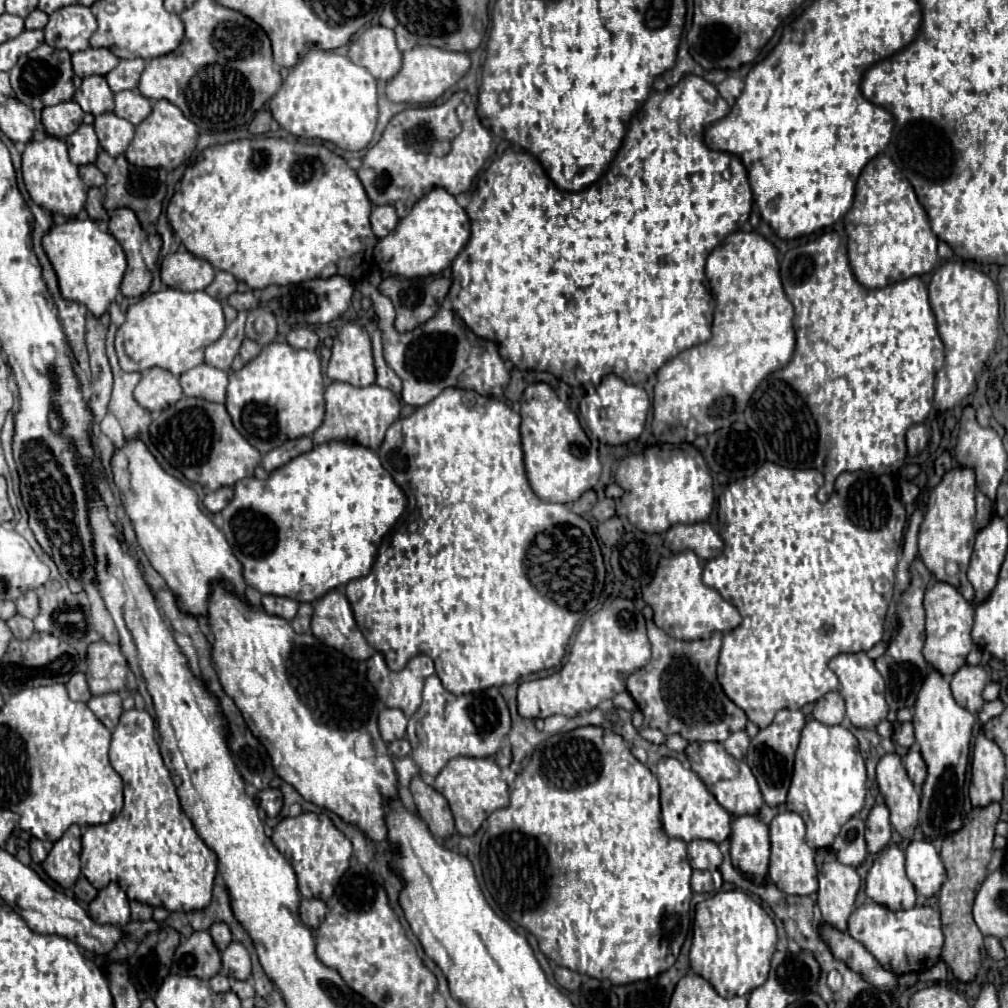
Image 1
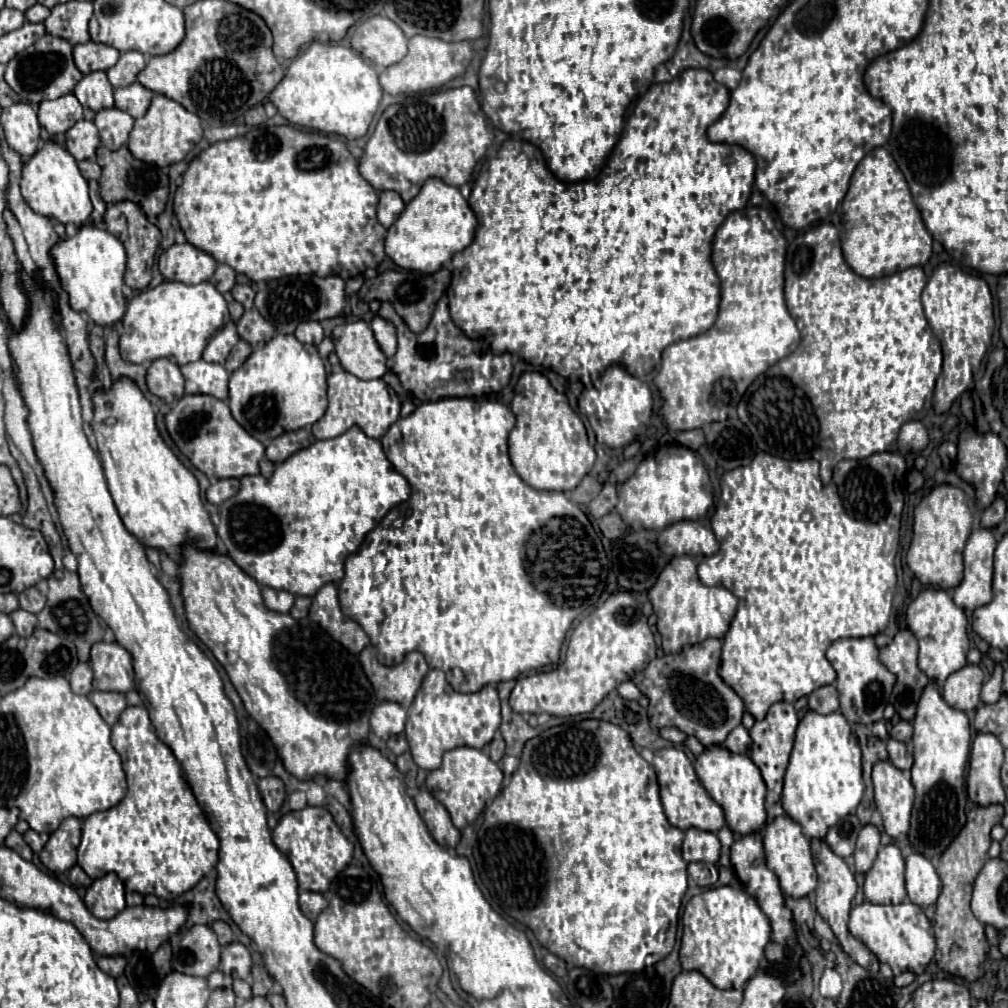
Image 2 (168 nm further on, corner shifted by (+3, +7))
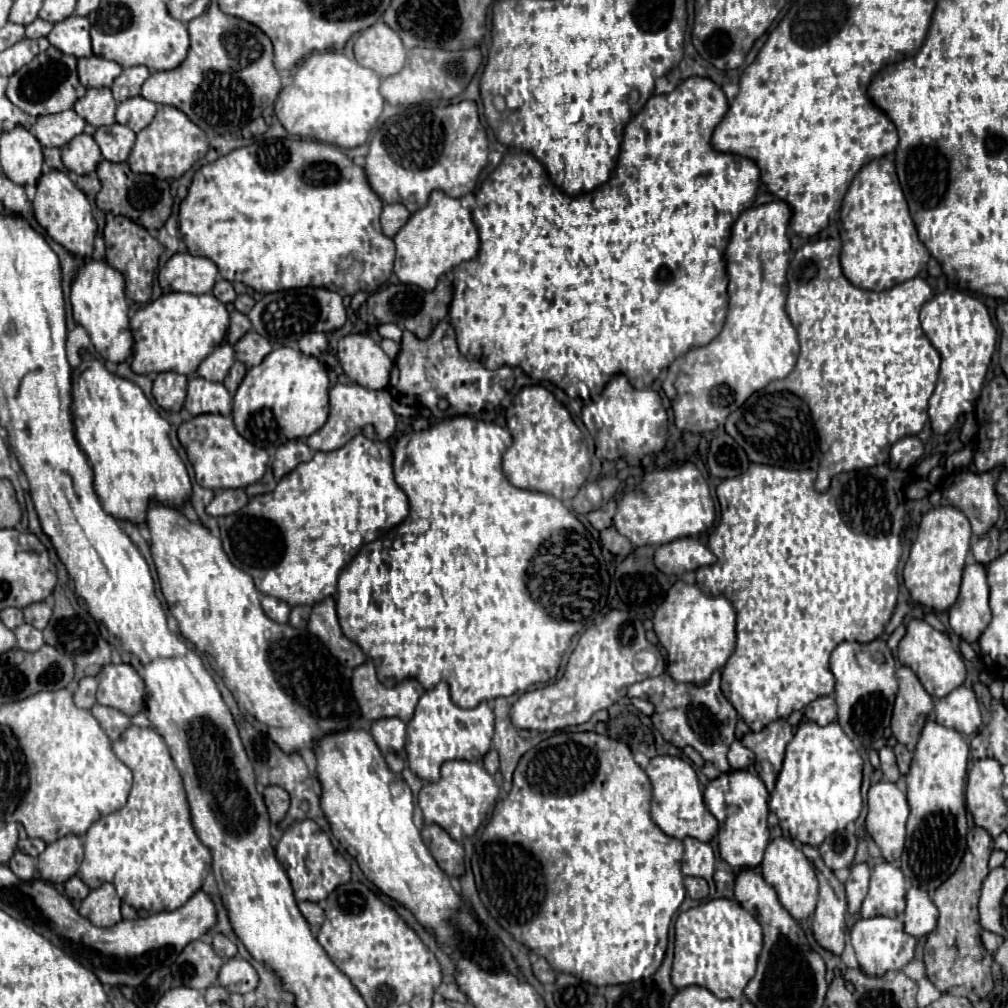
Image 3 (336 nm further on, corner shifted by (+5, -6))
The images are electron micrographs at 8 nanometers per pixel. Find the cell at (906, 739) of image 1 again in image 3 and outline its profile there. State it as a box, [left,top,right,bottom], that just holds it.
[894,743,912,775]

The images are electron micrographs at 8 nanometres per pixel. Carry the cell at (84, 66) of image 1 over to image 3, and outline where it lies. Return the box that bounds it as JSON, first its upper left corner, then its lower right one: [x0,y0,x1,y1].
[78,55,122,87]

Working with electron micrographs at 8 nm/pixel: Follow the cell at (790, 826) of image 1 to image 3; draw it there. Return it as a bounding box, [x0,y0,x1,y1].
[760,837,818,919]

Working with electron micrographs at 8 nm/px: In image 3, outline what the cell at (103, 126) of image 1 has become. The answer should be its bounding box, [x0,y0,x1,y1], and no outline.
[94,123,134,163]

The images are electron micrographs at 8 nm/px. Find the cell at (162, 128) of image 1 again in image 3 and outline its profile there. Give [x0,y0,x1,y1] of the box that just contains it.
[128,105,206,179]

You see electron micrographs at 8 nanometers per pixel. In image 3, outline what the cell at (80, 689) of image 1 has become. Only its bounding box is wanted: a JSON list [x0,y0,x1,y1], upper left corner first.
[74,677,96,709]

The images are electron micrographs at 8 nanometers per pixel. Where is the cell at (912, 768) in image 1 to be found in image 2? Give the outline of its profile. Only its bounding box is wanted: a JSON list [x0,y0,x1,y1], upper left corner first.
[886,738,912,770]

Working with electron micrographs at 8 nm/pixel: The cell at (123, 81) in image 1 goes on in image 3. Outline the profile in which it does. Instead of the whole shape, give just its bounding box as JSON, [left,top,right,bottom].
[112,65,150,103]

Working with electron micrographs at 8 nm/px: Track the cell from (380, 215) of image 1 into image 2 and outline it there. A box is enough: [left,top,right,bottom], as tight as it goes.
[378,190,404,228]

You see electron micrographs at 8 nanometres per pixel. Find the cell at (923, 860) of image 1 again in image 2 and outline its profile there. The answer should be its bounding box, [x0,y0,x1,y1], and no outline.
[906,852,940,908]

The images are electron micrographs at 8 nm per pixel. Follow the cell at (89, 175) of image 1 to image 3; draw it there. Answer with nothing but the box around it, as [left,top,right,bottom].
[78,173,100,193]

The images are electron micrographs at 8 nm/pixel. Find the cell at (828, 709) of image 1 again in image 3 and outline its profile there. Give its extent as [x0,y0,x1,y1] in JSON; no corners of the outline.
[804,695,836,725]

